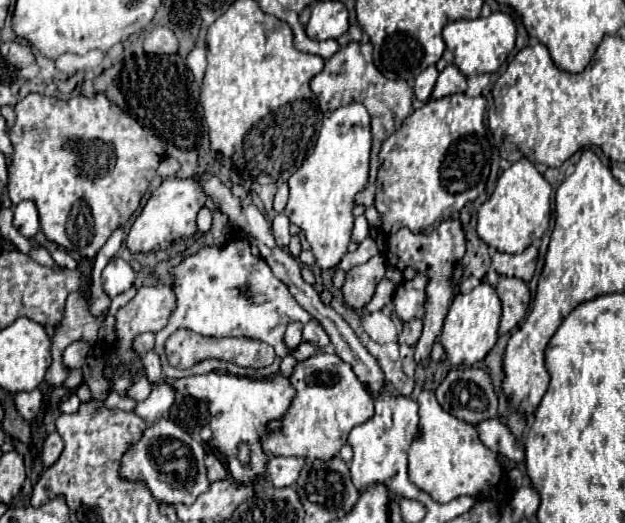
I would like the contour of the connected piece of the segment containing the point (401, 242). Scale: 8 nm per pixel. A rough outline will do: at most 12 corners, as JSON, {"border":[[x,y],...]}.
{"border":[[457,218],[431,232],[387,236],[393,268],[425,272],[427,302],[415,362],[431,354],[453,294],[465,254]]}

